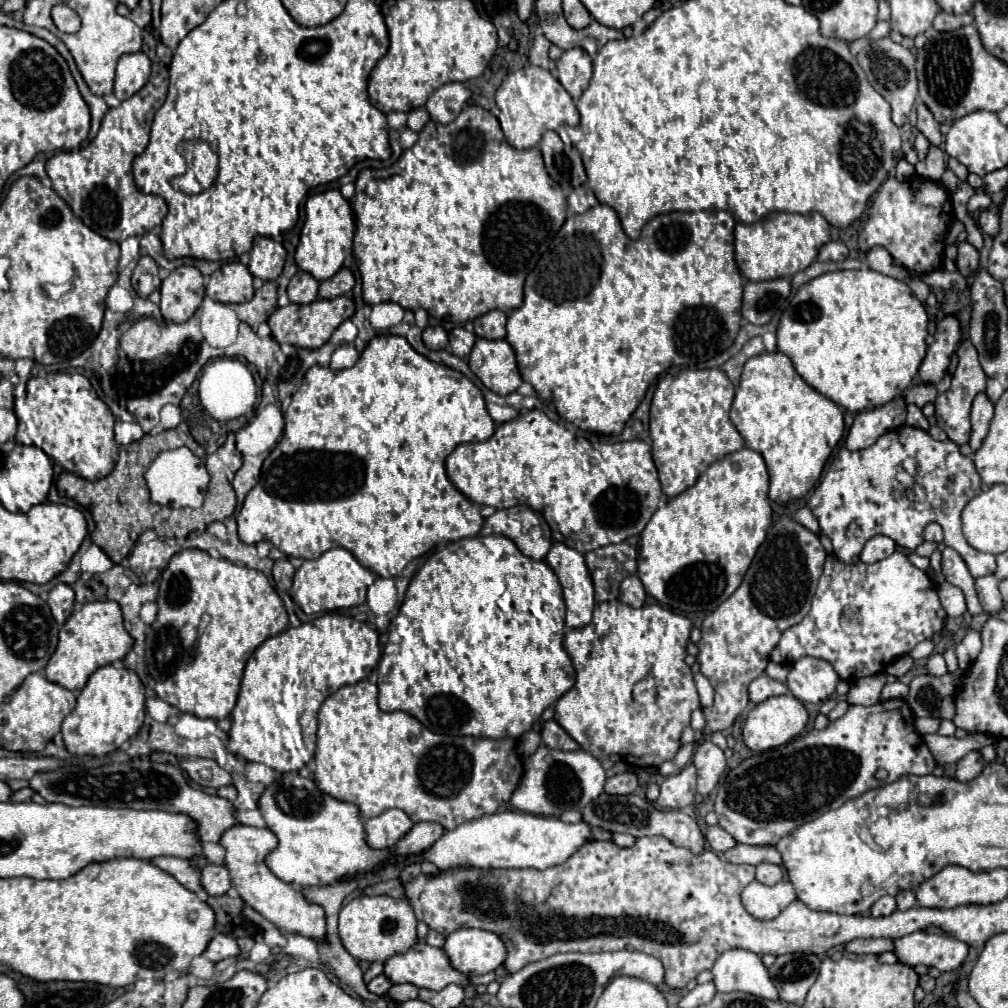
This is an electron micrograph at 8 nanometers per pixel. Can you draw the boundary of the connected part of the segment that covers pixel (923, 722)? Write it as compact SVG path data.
M924 717L924 719L916 719L916 731L920 731L920 735L928 735L928 733L936 733L940 727L940 717Z

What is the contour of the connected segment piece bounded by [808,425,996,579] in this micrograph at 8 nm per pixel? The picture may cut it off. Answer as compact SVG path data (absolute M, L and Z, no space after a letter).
M902 425L898 429L884 433L874 445L862 451L848 451L846 447L838 449L826 477L820 481L820 485L812 493L808 501L808 509L818 519L820 533L830 537L834 545L834 555L844 563L856 563L864 543L876 535L886 535L896 545L914 551L924 541L922 531L926 523L938 523L944 529L944 545L960 553L972 577L976 579L996 571L996 557L970 547L962 535L962 525L960 525L960 513L964 505L982 491L980 485L982 481L974 467L974 461L970 457L962 457L958 451L958 445L954 445L948 439L936 441L922 429Z

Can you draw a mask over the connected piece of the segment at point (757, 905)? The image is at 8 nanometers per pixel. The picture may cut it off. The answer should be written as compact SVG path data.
M752 881L742 891L742 905L756 919L776 919L794 899L796 893L790 881L780 881L772 887Z

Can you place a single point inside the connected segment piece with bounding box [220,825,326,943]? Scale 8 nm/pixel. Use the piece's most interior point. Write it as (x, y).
(247, 847)

